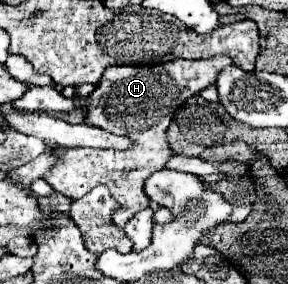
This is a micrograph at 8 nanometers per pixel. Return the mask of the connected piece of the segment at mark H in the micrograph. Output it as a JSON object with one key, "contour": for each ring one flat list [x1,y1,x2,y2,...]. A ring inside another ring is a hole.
{"contour":[[213,56,207,60,173,60,163,64,143,64,143,66,109,66,103,74,97,90,89,96,87,124,95,124,103,130,123,134,135,142,131,150,95,150,95,148,57,148,59,166,47,174,47,182,63,196,77,200,83,198,93,186,105,184,111,196,119,202,119,218,115,224,123,226,131,214,149,206,143,184,145,180,165,168,171,150,165,140,169,122,179,106,183,106,193,94,199,94,211,86,219,72,229,66,227,56]]}

